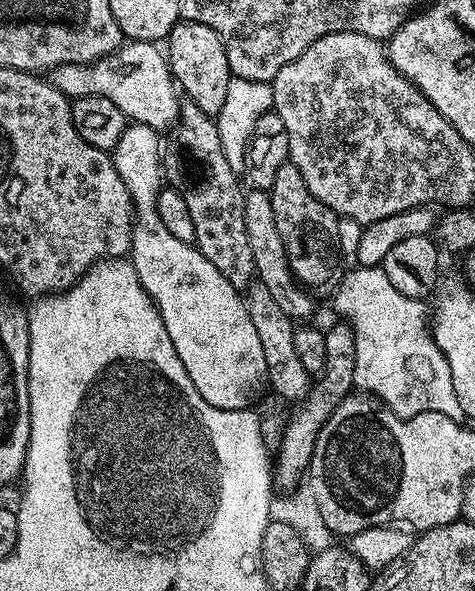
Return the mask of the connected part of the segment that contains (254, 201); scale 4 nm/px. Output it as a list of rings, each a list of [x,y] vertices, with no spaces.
[[[252,188],[244,194],[244,217],[246,218],[246,238],[250,238],[250,254],[254,254],[256,280],[266,290],[270,290],[274,302],[294,322],[304,322],[312,312],[313,297],[300,287],[286,258],[286,246],[282,246],[282,234],[278,234],[278,222],[274,222],[272,197],[263,188]]]

